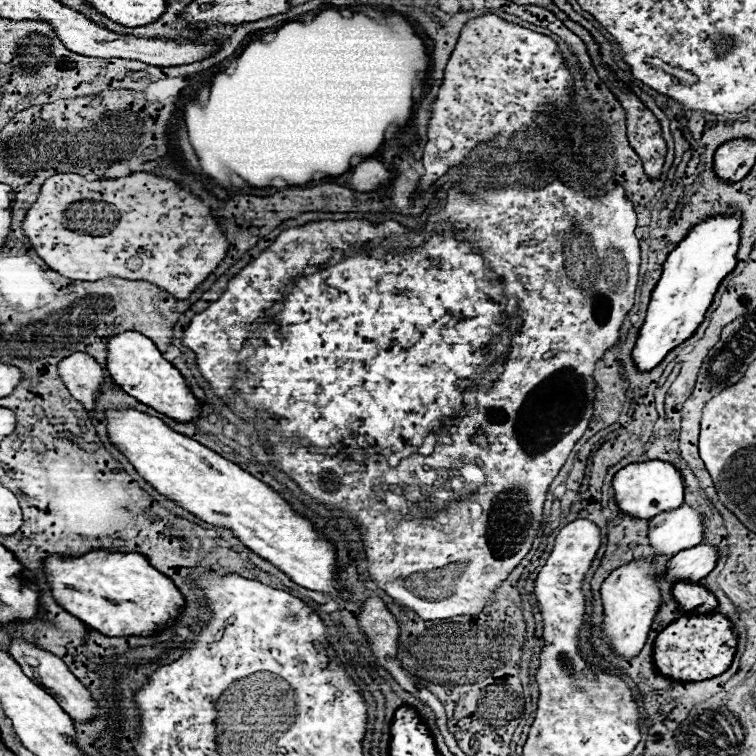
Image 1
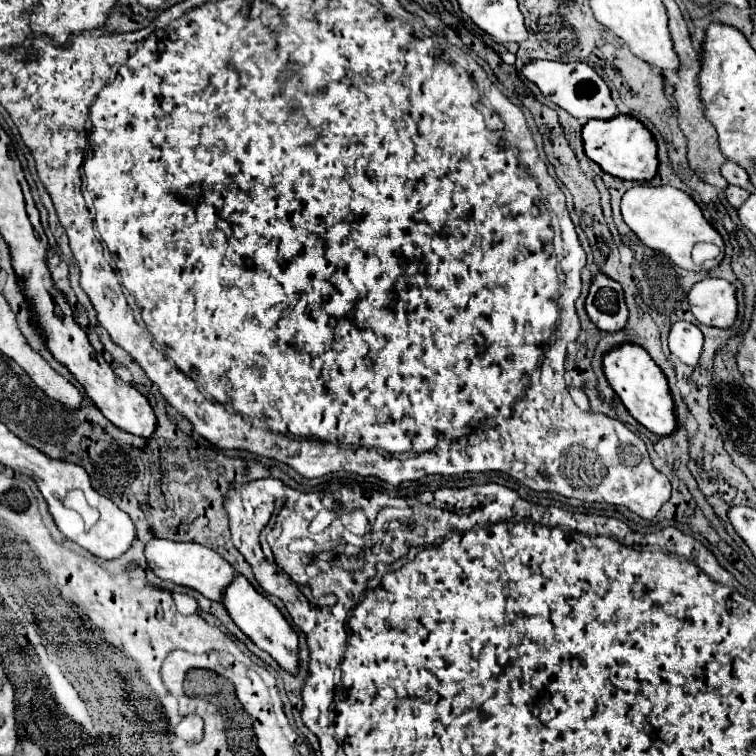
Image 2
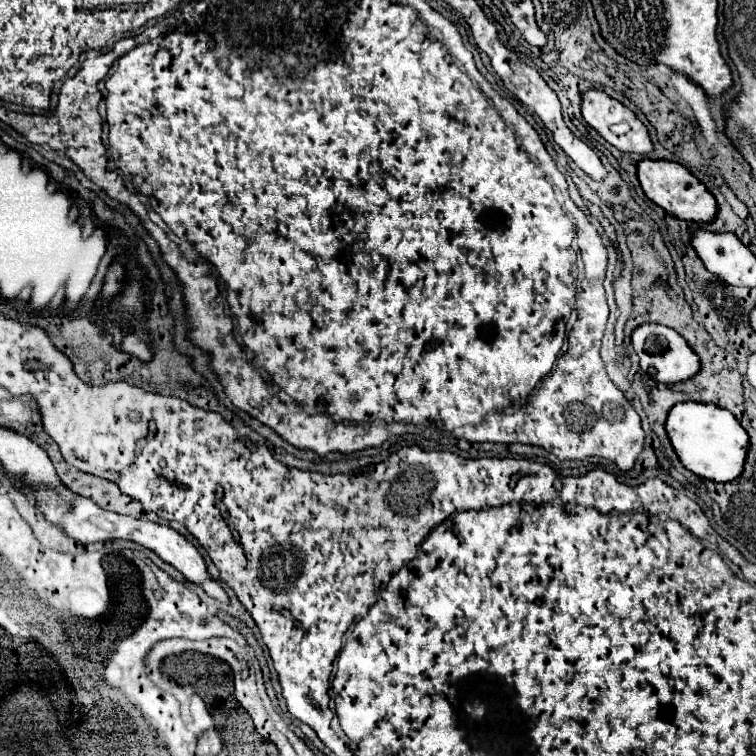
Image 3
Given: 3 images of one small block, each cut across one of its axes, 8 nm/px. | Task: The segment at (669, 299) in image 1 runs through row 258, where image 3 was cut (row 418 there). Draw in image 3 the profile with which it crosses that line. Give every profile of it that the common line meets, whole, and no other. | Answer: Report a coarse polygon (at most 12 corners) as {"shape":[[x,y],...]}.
{"shape":[[680,402],[666,432],[682,466],[728,482],[748,434],[734,414]]}

